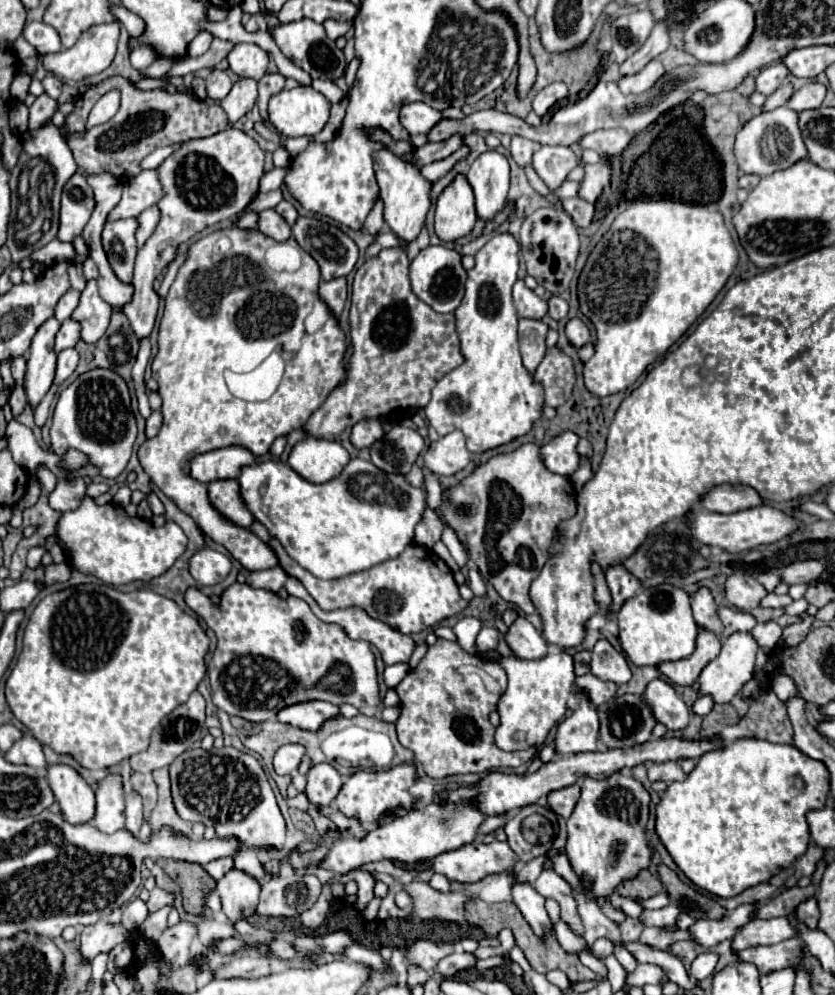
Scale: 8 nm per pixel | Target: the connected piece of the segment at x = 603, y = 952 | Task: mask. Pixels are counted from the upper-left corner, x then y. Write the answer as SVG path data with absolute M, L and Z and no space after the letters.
M606 938L597 939L593 944L593 951L600 959L604 959L606 955L612 954L613 949L614 945Z

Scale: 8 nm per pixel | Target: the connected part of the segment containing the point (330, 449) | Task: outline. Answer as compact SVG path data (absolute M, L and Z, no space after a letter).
M312 437L298 441L288 457L288 465L310 483L326 483L336 479L348 461L350 455L338 441Z

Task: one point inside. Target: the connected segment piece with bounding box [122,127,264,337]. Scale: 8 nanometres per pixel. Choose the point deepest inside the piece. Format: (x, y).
(207, 181)

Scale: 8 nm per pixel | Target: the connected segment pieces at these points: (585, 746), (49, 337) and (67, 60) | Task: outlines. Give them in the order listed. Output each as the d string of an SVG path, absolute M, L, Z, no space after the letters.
M576 691L574 697L578 701L576 709L558 725L556 733L556 751L562 755L596 751L598 713L586 691Z
M50 317L38 327L30 345L28 371L26 371L26 395L28 395L28 405L32 409L40 405L54 379L56 353L52 351L52 345L58 327L60 323L54 317Z
M114 19L110 23L102 23L102 25L92 25L90 29L86 29L80 39L76 41L74 47L70 49L62 49L58 53L50 53L42 57L44 67L54 73L60 79L72 79L72 81L84 81L90 75L102 73L104 69L110 67L114 55L116 55L116 43L118 43L118 33L120 33L120 23Z

